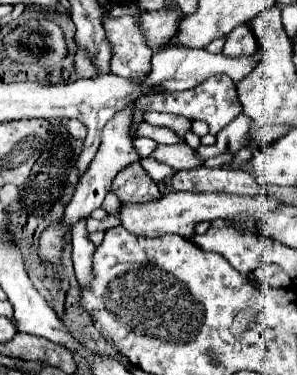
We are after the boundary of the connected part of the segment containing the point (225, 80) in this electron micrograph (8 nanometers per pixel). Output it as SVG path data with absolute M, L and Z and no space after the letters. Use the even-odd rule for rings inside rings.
M218 73L218 75L210 77L210 79L206 79L202 85L198 85L196 89L190 89L186 93L164 93L164 95L140 97L138 99L138 107L142 111L176 113L176 115L182 115L182 117L186 117L190 121L194 121L194 119L206 121L210 125L210 133L212 135L216 135L222 127L226 127L240 113L240 101L238 101L238 95L236 95L236 85L224 73Z

